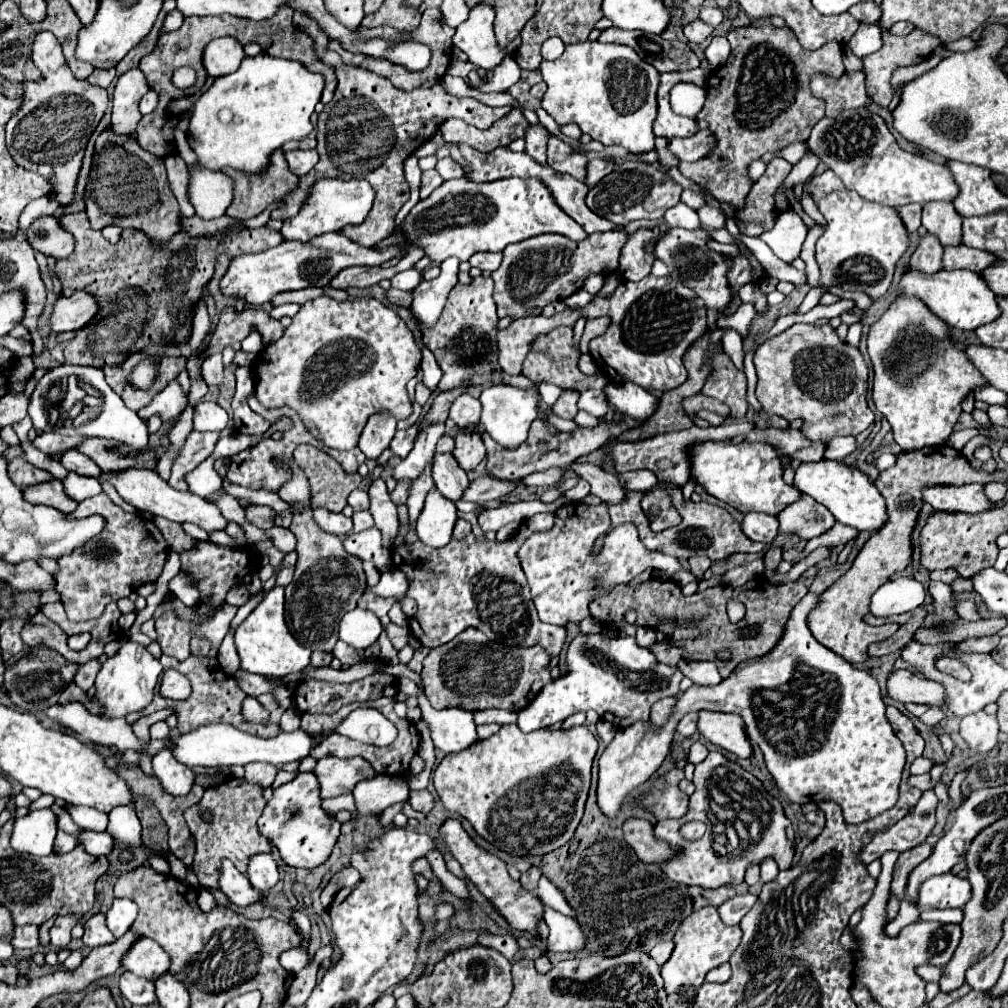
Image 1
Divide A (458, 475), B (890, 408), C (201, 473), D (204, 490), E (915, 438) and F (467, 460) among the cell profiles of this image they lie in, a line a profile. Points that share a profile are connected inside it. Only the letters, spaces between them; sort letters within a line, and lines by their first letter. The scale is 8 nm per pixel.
A
B E
C D
F

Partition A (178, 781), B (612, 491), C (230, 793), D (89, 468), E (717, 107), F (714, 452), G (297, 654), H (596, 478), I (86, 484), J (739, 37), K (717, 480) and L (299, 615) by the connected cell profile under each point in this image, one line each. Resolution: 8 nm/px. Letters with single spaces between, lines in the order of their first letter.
A
B H
C
D
E J
F K
G
I
L

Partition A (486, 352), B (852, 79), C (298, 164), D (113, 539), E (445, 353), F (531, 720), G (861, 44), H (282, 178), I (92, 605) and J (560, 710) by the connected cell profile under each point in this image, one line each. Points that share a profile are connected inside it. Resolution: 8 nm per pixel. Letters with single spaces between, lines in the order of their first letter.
A E
B
C
D I
F J
G
H

